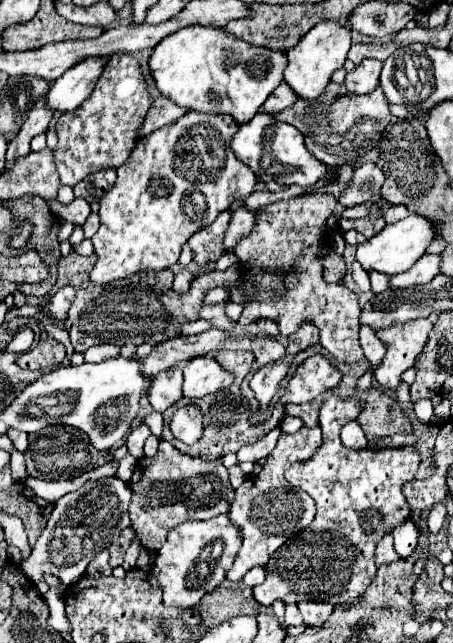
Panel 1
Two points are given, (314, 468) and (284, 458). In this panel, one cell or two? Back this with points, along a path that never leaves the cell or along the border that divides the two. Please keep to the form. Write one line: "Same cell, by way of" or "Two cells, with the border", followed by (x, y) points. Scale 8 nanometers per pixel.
Two cells, with the border (311, 496), (305, 490), (292, 486), (286, 480), (285, 475), (294, 464), (306, 462), (307, 459), (313, 458), (322, 442)

